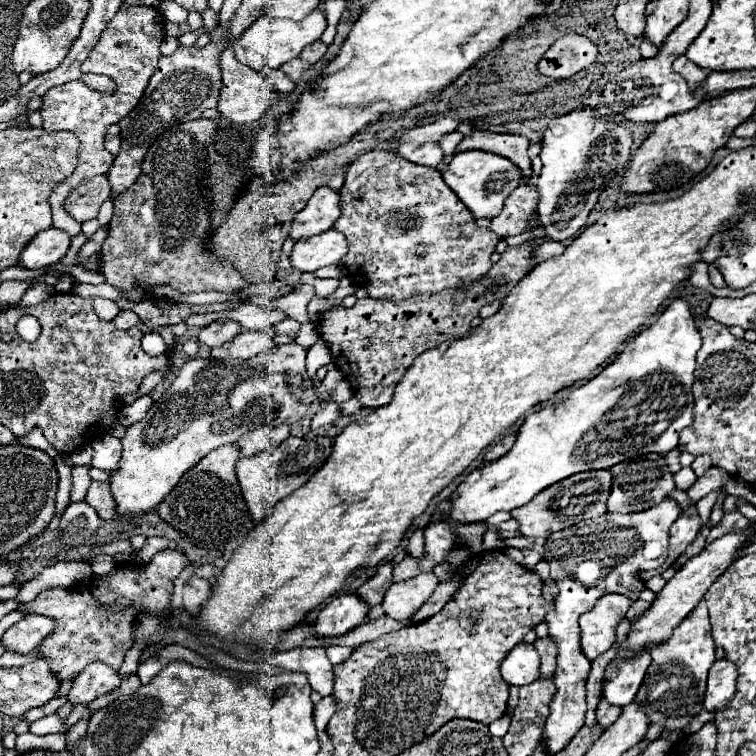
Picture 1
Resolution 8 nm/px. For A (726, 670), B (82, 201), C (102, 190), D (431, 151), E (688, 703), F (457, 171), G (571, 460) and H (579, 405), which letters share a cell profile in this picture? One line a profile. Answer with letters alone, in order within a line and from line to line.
A
B C
D
E
F
G H

